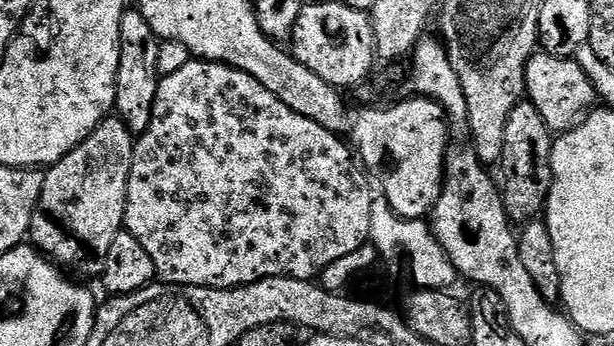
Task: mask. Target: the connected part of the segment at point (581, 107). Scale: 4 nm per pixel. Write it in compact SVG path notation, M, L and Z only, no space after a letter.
M533 53L528 59L524 91L527 102L532 103L538 113L542 113L542 121L546 121L546 125L554 133L573 131L598 103L590 77L582 73L575 58L559 59L547 53Z

